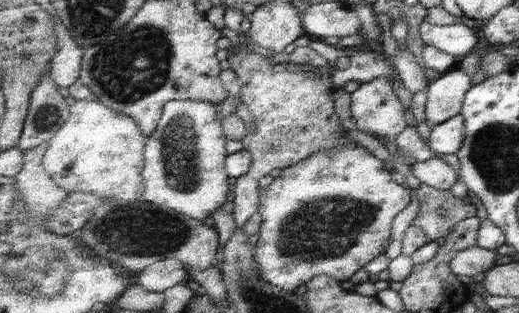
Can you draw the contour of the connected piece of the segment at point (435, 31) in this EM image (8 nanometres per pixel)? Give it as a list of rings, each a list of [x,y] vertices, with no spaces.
[[[424,21],[420,25],[420,32],[426,45],[434,45],[456,58],[465,57],[479,47],[479,36],[475,29],[471,29],[469,21],[453,25],[433,25]]]

